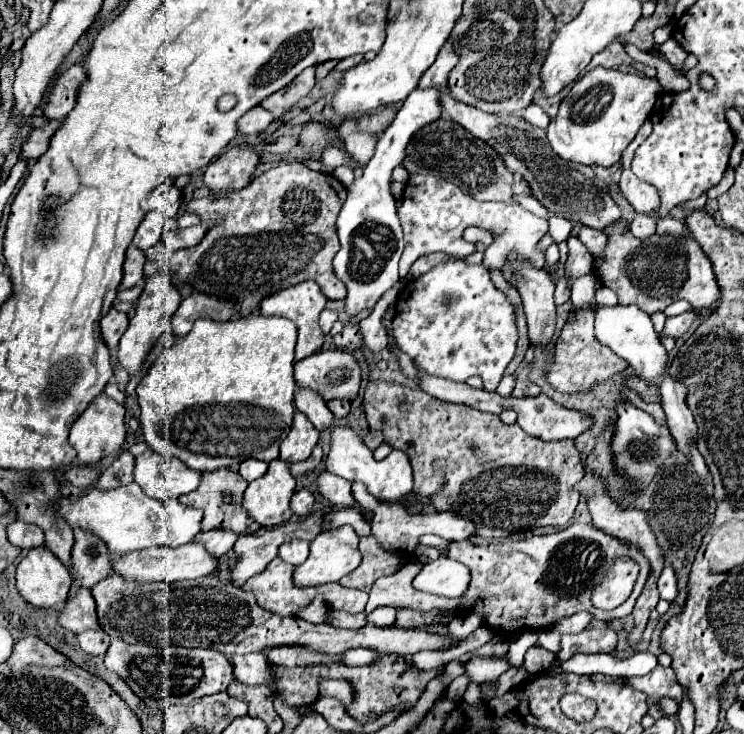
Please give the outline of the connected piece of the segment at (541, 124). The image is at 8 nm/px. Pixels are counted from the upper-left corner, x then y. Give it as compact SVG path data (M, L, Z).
M530 104L530 106L522 112L522 116L524 116L524 120L528 120L530 124L534 124L534 126L538 126L538 128L546 128L548 122L550 122L550 118L544 114L544 110L542 110L540 106L536 106L536 104Z

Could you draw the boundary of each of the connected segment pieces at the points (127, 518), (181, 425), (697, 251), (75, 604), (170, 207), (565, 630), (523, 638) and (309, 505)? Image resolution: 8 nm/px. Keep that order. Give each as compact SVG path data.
M136 482L112 488L112 490L90 490L84 496L62 496L52 506L58 516L62 516L72 528L82 528L98 536L110 554L124 554L132 550L142 550L150 546L170 546L178 548L194 540L200 532L202 510L182 506L178 500L154 500L148 498Z
M248 316L232 322L196 320L190 334L182 342L166 348L136 388L142 408L142 436L148 446L162 456L182 458L184 464L200 472L212 472L232 464L240 466L248 458L274 460L294 416L294 344L296 326L288 318Z
M624 220L604 230L608 244L604 250L604 264L598 268L604 286L618 294L618 304L636 304L640 310L664 312L674 300L688 300L696 310L712 306L720 300L720 286L712 262L698 246L694 238L672 238L654 234L648 240L638 240L630 232L624 232Z
M78 590L74 600L64 606L60 614L60 624L76 634L84 630L102 630L98 624L98 614L96 614L96 602L88 590Z
M168 180L150 194L150 198L144 202L144 208L146 212L156 210L162 212L166 218L174 218L180 208L180 190L174 186L174 182Z
M581 611L569 618L561 618L554 624L554 628L561 634L578 634L583 631L592 619L586 611Z
M523 632L520 636L516 636L512 642L510 642L510 650L508 654L510 656L510 662L514 668L520 668L523 665L524 655L527 649L534 646L538 641L537 632Z
M300 490L300 492L296 492L296 494L292 496L290 508L292 508L292 512L294 512L296 516L300 516L300 518L312 514L312 510L314 510L314 496L312 496L312 492L310 492L310 490Z

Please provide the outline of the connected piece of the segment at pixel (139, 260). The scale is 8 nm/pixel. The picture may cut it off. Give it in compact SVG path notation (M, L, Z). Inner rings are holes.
M130 246L126 252L126 262L124 262L124 278L120 282L120 288L132 288L144 278L144 252L138 250L136 246Z

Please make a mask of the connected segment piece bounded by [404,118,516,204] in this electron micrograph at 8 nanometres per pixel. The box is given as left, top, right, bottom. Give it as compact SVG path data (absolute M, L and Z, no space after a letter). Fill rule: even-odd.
M440 118L440 122L432 122L432 126L426 126L412 138L406 150L404 166L408 172L420 172L420 174L436 174L456 186L460 186L466 194L474 196L476 200L494 200L504 204L516 204L514 200L514 176L508 172L504 158L486 142L472 136L468 130L464 130L458 122L450 118Z

